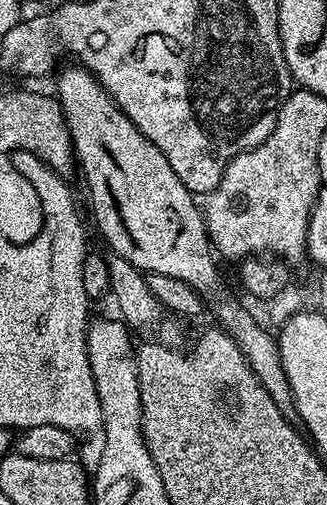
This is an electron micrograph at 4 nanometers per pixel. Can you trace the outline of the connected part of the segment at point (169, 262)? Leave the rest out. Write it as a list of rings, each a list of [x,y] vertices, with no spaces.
[[[83,66],[71,67],[57,75],[56,97],[62,105],[74,145],[76,166],[80,174],[82,170],[86,190],[90,193],[90,210],[103,240],[113,253],[128,260],[137,270],[172,276],[192,287],[214,313],[218,321],[215,323],[236,340],[240,352],[244,352],[244,360],[248,360],[252,372],[256,372],[256,380],[264,384],[264,392],[272,396],[276,408],[280,408],[284,417],[293,419],[296,414],[294,397],[280,360],[277,337],[269,334],[250,315],[249,308],[226,287],[214,263],[216,254],[206,233],[203,211],[199,203],[198,206],[194,203],[197,202],[195,195],[180,184],[180,176],[172,172],[172,164],[164,160],[164,152],[124,116],[106,89]]]

